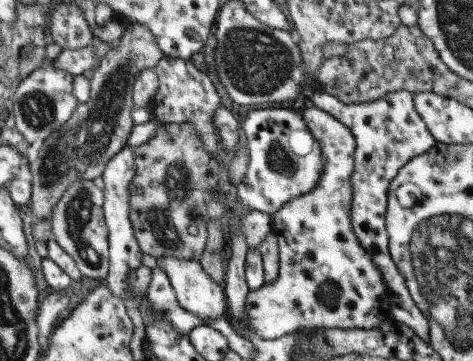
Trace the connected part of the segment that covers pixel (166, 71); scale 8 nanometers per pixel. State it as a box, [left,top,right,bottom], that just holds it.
[151,56,221,157]

